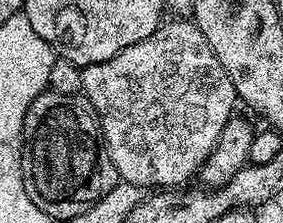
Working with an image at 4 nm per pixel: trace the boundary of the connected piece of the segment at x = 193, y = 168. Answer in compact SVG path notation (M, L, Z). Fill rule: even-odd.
M162 22L157 31L151 33L151 37L147 37L127 49L123 49L118 55L111 57L107 61L92 63L81 68L81 76L83 77L81 90L84 98L88 99L89 104L97 113L97 118L101 125L101 133L105 136L105 146L109 149L109 156L115 165L118 176L124 182L133 183L142 189L148 189L148 187L153 187L149 189L177 189L185 185L181 183L187 182L192 175L194 178L207 161L208 155L215 149L216 143L220 139L220 134L223 133L224 126L235 115L233 106L238 106L239 103L237 90L231 85L231 77L227 77L223 65L219 65L219 57L215 57L211 45L207 45L207 37L203 37L203 33L197 28L196 22L173 22L177 23Z

